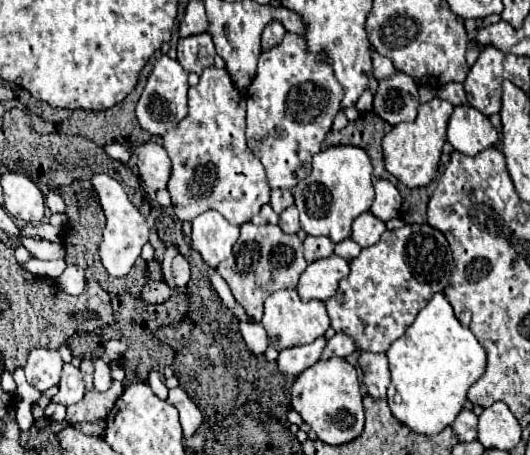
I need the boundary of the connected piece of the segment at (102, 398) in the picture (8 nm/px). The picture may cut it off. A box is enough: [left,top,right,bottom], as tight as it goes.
[66,359,124,423]

